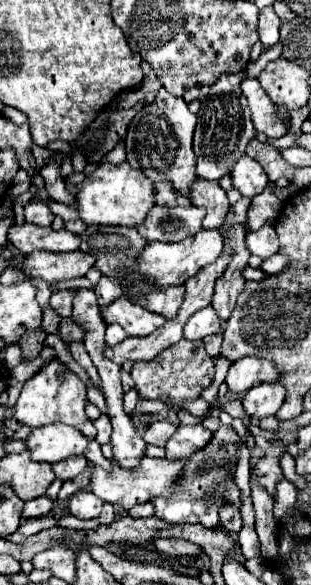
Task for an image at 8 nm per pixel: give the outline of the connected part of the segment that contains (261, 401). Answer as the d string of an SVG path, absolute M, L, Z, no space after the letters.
M265 382L257 384L243 396L243 406L251 416L265 418L269 414L277 414L285 400L285 386L281 382Z

